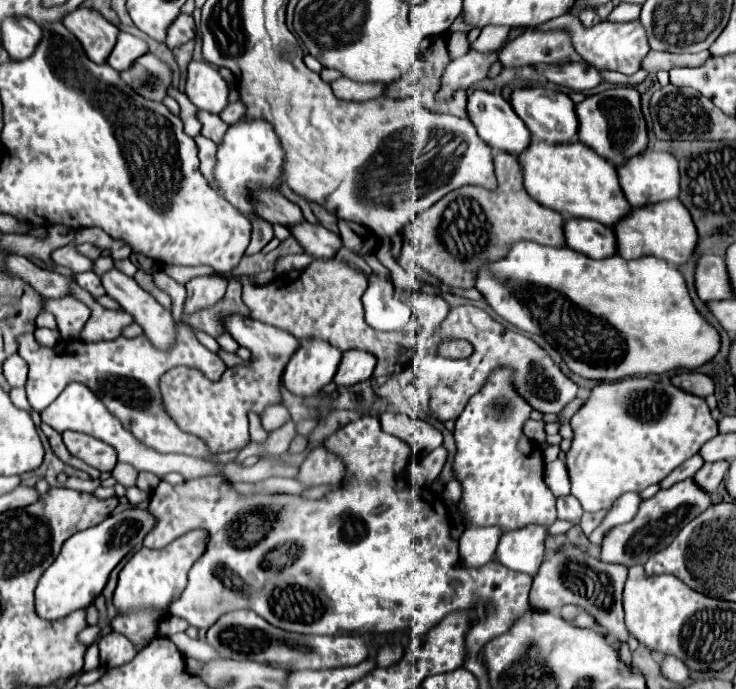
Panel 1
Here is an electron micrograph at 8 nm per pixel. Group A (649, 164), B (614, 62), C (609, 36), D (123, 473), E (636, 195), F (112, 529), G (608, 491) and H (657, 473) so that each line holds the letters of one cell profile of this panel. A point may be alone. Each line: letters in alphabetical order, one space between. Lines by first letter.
A E
B C
D
F
G H

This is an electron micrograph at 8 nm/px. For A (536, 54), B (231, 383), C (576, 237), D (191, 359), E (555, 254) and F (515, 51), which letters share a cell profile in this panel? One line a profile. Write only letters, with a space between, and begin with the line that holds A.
A F
B
C
D
E

